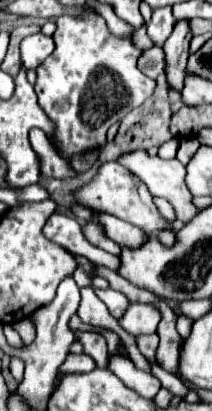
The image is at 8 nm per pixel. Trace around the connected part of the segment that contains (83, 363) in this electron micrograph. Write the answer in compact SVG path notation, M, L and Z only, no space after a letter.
M69 354L67 360L61 364L59 372L57 372L57 380L55 380L55 388L59 384L59 380L65 376L65 374L83 374L83 372L91 372L95 368L93 360L87 356L87 354Z

